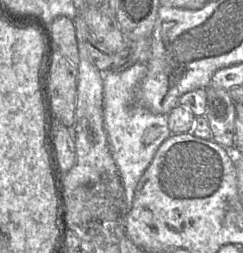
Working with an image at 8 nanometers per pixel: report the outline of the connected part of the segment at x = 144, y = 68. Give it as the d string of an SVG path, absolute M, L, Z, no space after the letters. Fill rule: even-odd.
M136 63L130 67L121 67L104 73L104 128L113 160L123 183L127 210L131 206L141 176L159 146L172 134L168 126L168 115L155 114L143 104L136 102L138 87L148 71L148 63ZM154 126L162 127L163 132L156 139L144 144L145 135Z

